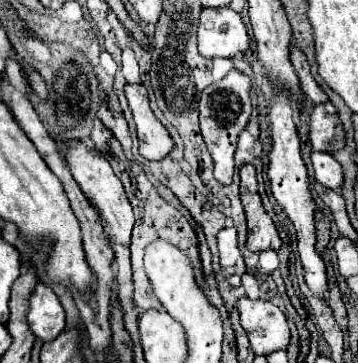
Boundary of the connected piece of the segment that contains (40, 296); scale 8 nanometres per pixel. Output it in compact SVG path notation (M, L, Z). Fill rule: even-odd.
M38 283L34 293L30 295L26 319L32 335L40 341L52 341L62 333L64 309L54 291L44 283Z

